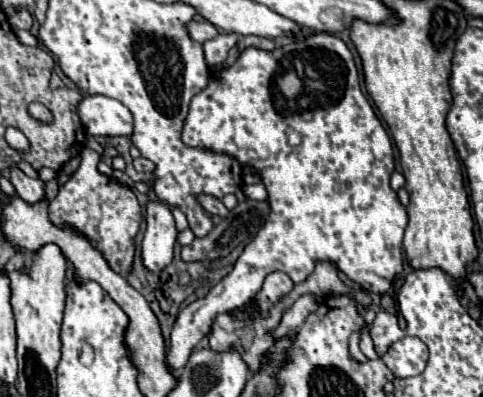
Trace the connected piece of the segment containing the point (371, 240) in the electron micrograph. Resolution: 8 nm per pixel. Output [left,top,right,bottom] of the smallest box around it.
[165,32,407,372]

